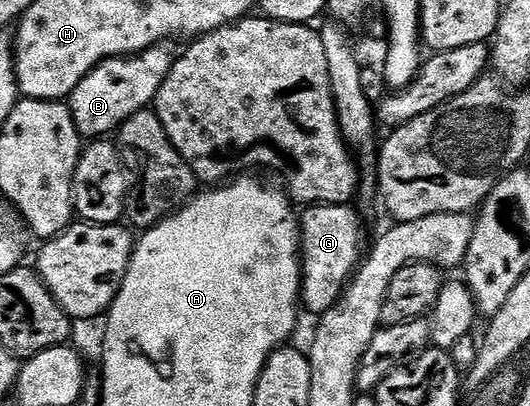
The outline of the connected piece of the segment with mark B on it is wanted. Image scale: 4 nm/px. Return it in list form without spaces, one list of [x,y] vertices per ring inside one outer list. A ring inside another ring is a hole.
[[[156,45],[137,55],[106,59],[80,81],[69,97],[69,106],[84,140],[94,141],[110,136],[110,131],[111,134],[118,132],[119,126],[133,117],[133,113],[148,110],[154,104],[165,77],[176,61],[169,48],[167,45]]]

